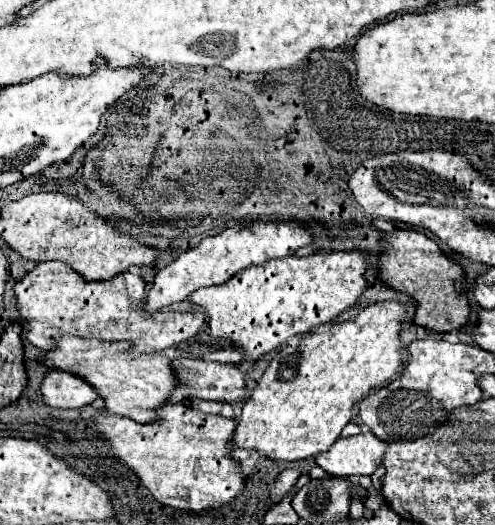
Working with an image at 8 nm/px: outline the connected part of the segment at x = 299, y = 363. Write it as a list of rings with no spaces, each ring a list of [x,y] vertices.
[[[378,301],[364,307],[354,319],[330,321],[326,325],[320,325],[316,327],[316,331],[302,335],[296,347],[286,345],[276,351],[274,359],[258,381],[258,387],[242,407],[242,415],[234,431],[234,443],[238,447],[264,451],[266,457],[276,461],[298,461],[328,451],[330,445],[338,439],[340,431],[350,423],[354,403],[358,403],[370,391],[382,387],[382,383],[394,379],[402,371],[406,363],[406,353],[400,353],[400,327],[404,317],[406,303]]]

